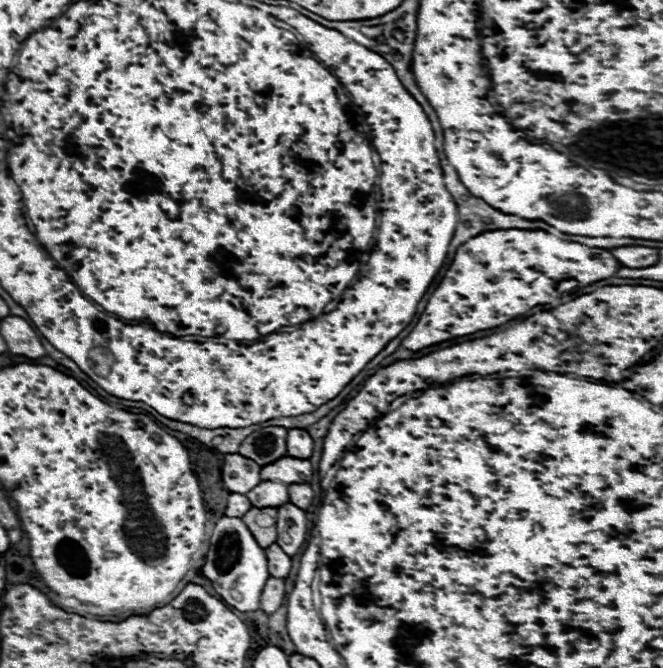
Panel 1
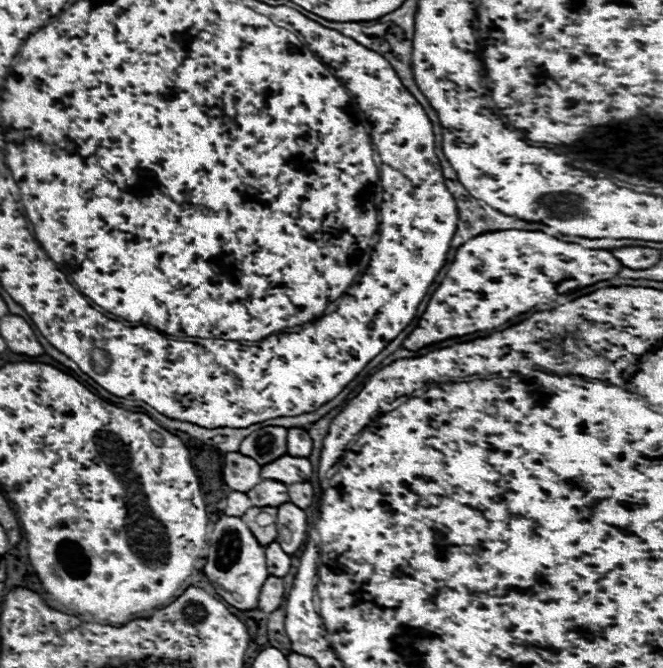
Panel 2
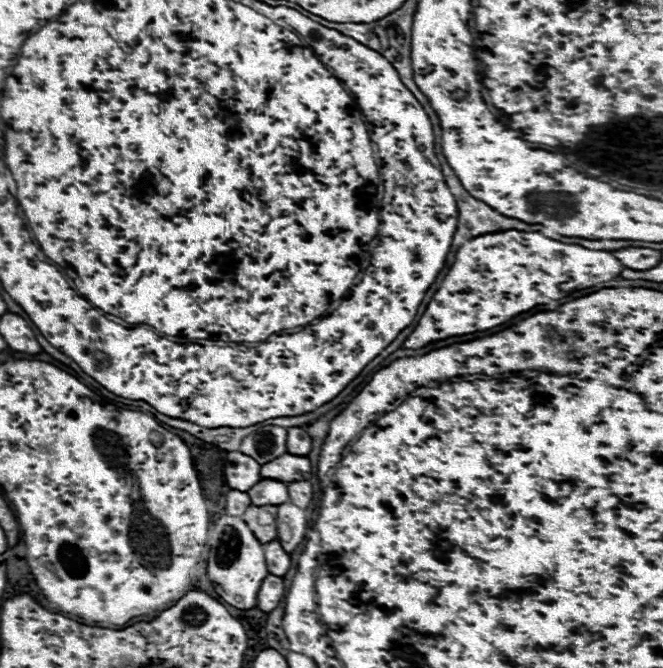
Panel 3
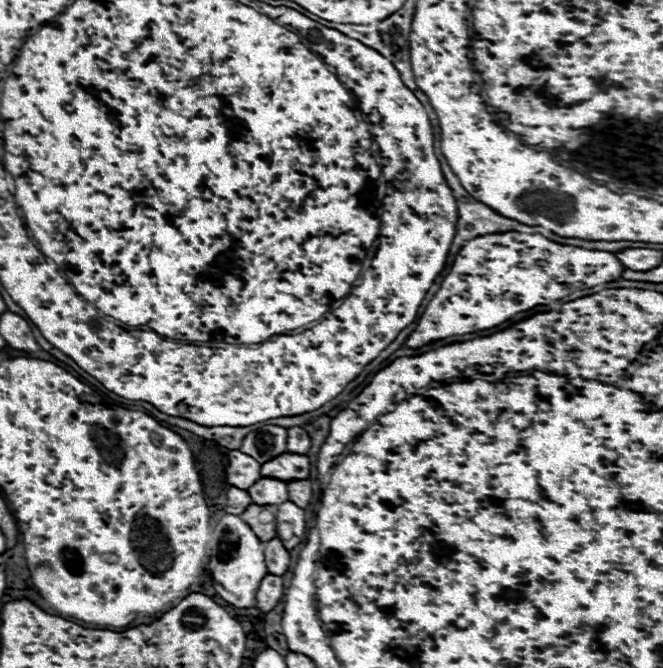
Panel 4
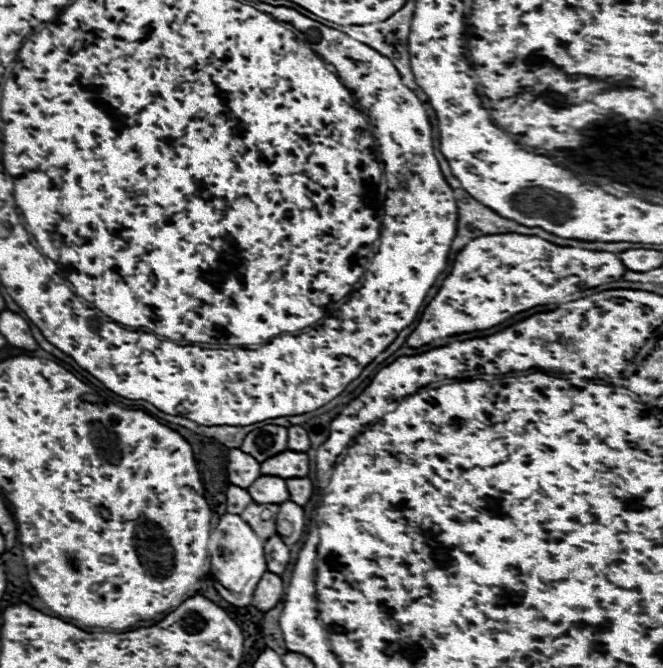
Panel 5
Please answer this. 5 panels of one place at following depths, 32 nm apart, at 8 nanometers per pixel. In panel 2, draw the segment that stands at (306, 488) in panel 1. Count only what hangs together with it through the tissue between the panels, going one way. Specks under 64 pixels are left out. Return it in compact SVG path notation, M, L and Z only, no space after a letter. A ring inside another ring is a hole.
M294 482L288 484L288 494L290 494L290 502L294 502L296 506L302 506L302 510L306 510L312 502L312 486L310 482Z

